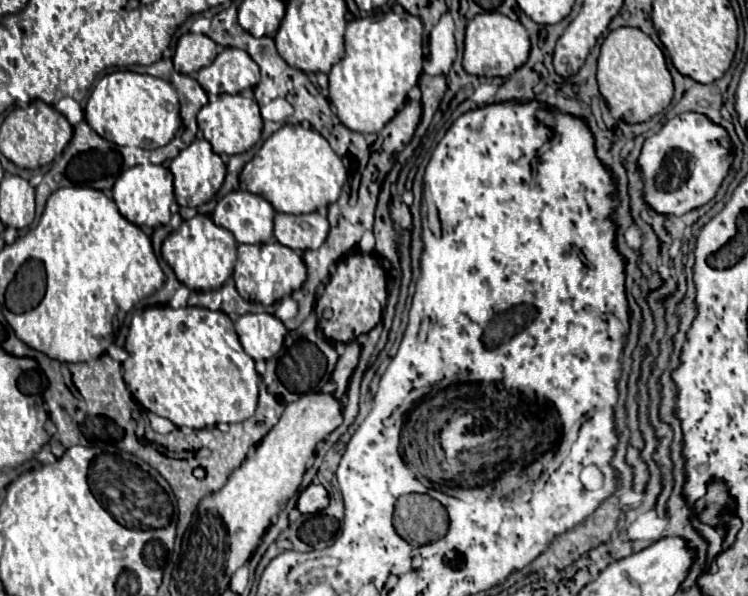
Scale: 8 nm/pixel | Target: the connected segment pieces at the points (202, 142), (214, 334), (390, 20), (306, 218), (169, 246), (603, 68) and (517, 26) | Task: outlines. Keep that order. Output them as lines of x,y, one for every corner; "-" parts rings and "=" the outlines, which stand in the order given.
194,139
184,151
180,151
180,155
176,159
172,159
170,171
174,175
174,195
176,195
178,205
198,207
198,205
210,201
218,193
218,189
224,181
224,175
226,175
226,165
212,151
212,147
206,139
=
170,305
146,307
134,313
124,349
128,359
122,363
122,371
132,397
144,409
170,419
176,427
204,429
216,423
240,423
250,419
256,411
258,375
254,359
240,345
234,325
224,311
210,311
204,307
172,309
=
388,11
382,15
382,19
376,19
374,15
364,19
352,19
346,25
346,53
338,65
330,71
330,103
342,121
344,127
358,133
376,133
382,131
382,127
402,109
408,98
408,91
418,83
418,77
422,73
422,21
410,13
394,13
=
276,213
274,235
282,245
294,251
318,249
328,237
328,219
322,217
320,213
308,215
=
196,215
190,221
183,221
163,242
162,257
174,269
180,283
192,291
214,291
224,285
232,275
236,263
236,241
228,229
222,229
210,221
208,215
=
620,27
612,31
604,43
598,57
598,87
604,97
610,113
624,123
644,123
652,119
656,113
666,109
672,101
674,85
670,71
666,67
664,53
656,47
656,43
642,33
640,29
=
496,11
480,13
476,15
468,25
466,25
466,37
464,37
464,57
462,57
462,65
464,71
470,75
478,75
478,77
508,77
512,71
520,69
530,55
530,37
528,31
524,29
524,25
520,21
512,21
510,17
502,15

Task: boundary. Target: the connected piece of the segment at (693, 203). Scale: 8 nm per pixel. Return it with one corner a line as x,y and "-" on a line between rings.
680,113
670,119
656,135
644,141
638,157
644,203
660,215
684,215
708,203
732,165
732,153
724,145
726,139
726,129
714,125
706,115

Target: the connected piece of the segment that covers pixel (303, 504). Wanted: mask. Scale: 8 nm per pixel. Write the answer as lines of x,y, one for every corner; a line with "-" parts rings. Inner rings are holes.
310,483
302,493
300,493
300,499
298,499
298,509
300,513
318,513
322,509
326,508
329,504
329,494
322,485
318,483

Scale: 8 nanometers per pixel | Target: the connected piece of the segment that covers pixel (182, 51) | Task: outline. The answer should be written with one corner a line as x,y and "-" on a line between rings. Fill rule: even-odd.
186,33
180,37
174,53
174,69
178,73
192,75
210,65
216,57
216,43
206,35

